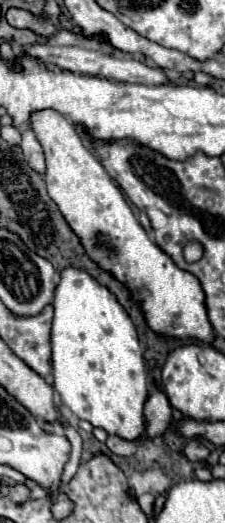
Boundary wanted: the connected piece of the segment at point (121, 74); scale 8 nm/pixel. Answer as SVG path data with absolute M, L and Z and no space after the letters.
M68 31L58 32L60 35L58 45L45 43L42 45L31 45L31 47L23 47L25 53L29 53L31 57L37 57L39 61L43 61L49 67L59 67L59 69L69 69L73 73L85 73L85 75L97 75L97 77L105 77L105 79L115 79L115 81L127 81L127 83L143 83L143 85L165 85L169 83L169 77L163 69L159 67L149 67L143 61L135 59L131 55L113 52L106 45L99 45L93 41L87 41L82 37L72 34Z

